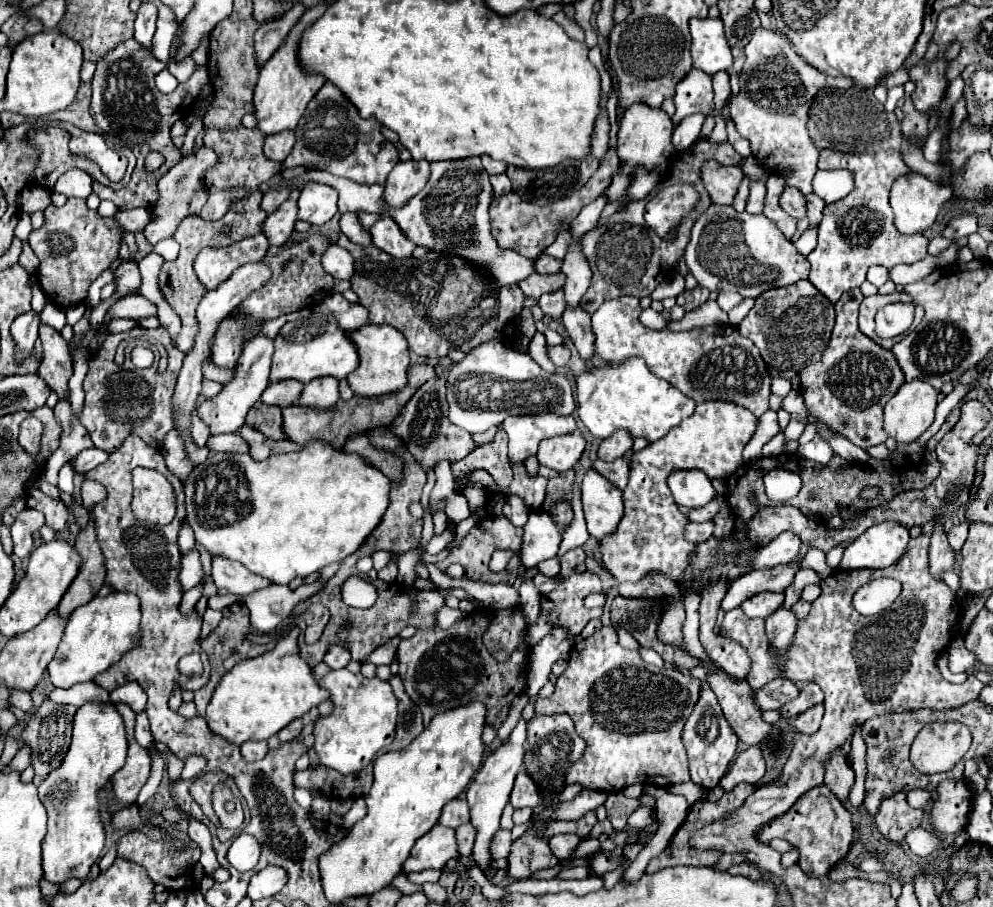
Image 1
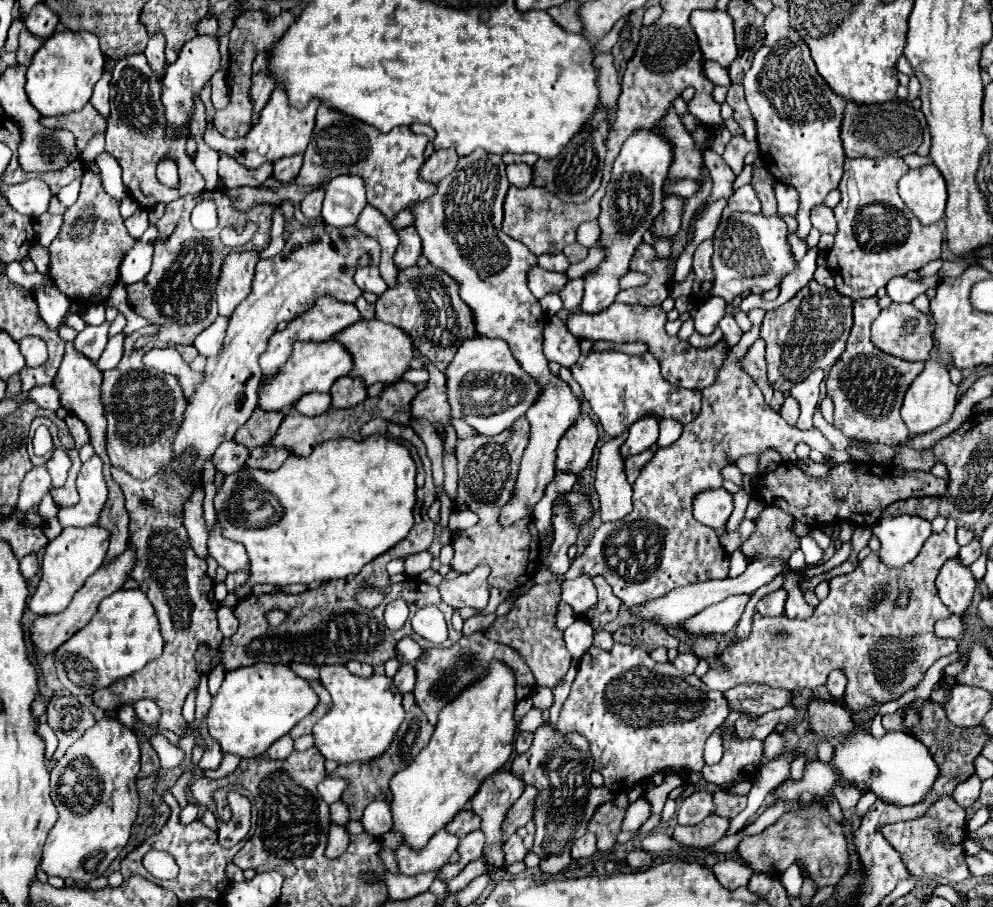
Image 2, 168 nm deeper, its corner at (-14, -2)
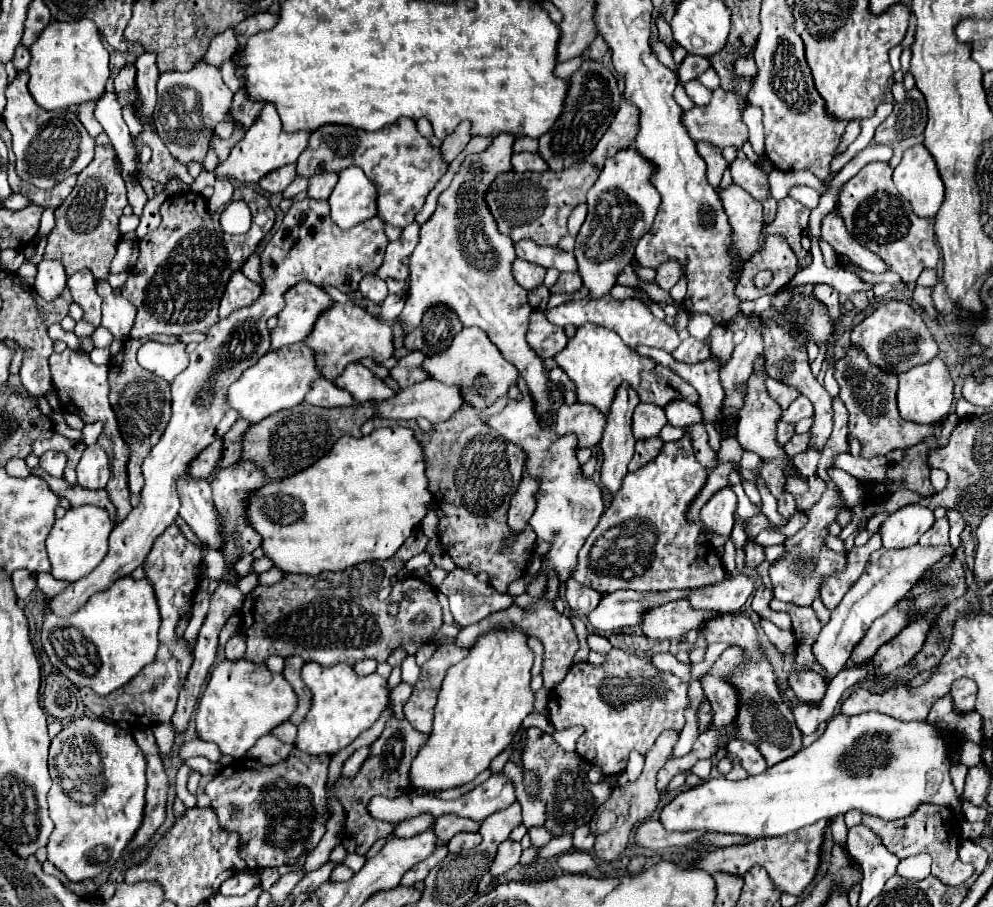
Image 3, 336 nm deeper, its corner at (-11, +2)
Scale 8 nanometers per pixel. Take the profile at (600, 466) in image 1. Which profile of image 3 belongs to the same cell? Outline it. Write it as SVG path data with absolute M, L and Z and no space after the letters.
M659 436L647 438L647 440L639 440L639 442L635 444L633 460L629 462L629 472L635 472L637 468L641 468L641 466L647 464L649 460L653 460L653 458L659 454L661 446L663 446L663 442L661 442Z

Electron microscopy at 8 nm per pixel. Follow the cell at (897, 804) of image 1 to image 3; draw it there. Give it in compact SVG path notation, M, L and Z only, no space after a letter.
M921 804L921 808L917 808L913 816L905 816L905 820L881 820L879 816L863 816L861 822L869 826L877 836L881 836L887 850L901 860L915 854L929 854L932 858L931 874L948 886L963 884L973 874L973 866L959 860L959 826L949 808L941 808L937 804Z

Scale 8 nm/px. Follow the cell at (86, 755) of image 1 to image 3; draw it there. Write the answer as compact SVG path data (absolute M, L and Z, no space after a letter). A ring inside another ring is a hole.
M77 718L51 742L49 772L53 786L47 802L55 830L49 836L47 860L73 882L95 878L119 860L123 848L141 826L147 786L145 756L133 736L119 726ZM93 746L99 752L99 764L91 764ZM101 772L105 780L101 780Z

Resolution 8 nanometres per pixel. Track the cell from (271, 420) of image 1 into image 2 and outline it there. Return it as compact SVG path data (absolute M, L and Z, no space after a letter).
M256 408L252 418L236 432L234 440L246 446L248 450L256 446L264 446L268 442L268 436L272 436L272 432L276 432L276 428L280 426L282 418L284 418L284 412L264 412Z

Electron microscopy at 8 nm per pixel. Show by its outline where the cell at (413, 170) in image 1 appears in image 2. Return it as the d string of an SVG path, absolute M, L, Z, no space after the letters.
M454 148L448 150L436 150L424 164L424 168L420 170L420 176L424 176L424 180L436 180L440 182L444 176L448 176L458 162L458 154Z

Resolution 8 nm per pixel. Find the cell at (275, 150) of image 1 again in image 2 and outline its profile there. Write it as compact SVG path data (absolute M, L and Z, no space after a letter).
M290 156L290 158L278 160L278 162L274 164L272 176L274 176L278 182L282 182L282 184L290 184L290 182L294 182L294 178L298 176L300 166L302 166L302 156Z

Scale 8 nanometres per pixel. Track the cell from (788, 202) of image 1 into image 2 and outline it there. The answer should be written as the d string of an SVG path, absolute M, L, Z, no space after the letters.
M818 204L818 206L812 208L810 218L812 218L812 226L818 228L820 232L836 234L838 226L836 226L836 218L834 218L832 208L828 208L828 206L824 206L824 204Z

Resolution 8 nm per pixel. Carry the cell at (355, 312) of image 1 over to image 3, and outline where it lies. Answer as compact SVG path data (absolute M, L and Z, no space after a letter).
M309 282L295 284L285 294L285 308L279 312L279 324L271 330L271 350L303 342L309 336L317 316L333 304L333 298L319 286Z

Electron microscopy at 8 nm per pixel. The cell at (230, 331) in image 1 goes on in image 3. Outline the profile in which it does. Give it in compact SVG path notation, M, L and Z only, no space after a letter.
M305 198L301 202L293 202L281 222L281 228L261 252L261 296L249 304L249 308L239 308L209 328L207 338L191 354L189 366L173 380L173 416L157 446L143 460L141 468L145 486L141 490L141 502L121 524L113 528L109 536L109 552L101 564L85 578L69 584L63 592L49 598L47 608L55 616L65 618L73 612L79 612L93 594L107 590L115 580L129 576L137 566L143 564L157 536L175 520L181 506L181 500L177 500L177 480L189 476L189 464L197 458L197 454L201 454L213 440L225 436L225 432L229 432L229 428L239 420L235 408L229 408L227 388L239 380L239 376L265 352L269 352L267 320L277 316L285 306L285 292L293 288L293 284L307 280L321 288L333 286L345 294L353 294L357 292L365 274L377 272L387 244L389 242L383 234L383 220L379 216L373 216L349 230L341 230L337 224L333 224L329 216L329 204L325 200Z

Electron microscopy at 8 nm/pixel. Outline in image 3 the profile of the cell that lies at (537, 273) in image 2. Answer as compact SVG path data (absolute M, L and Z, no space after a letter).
M517 258L513 262L513 276L515 276L517 284L523 286L525 290L535 290L537 286L543 284L545 268L541 268L539 264L529 264L527 260Z

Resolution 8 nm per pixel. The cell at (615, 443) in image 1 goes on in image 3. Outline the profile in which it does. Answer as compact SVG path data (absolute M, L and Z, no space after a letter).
M639 404L633 414L633 436L635 440L647 440L649 436L657 436L665 424L667 418L661 406Z

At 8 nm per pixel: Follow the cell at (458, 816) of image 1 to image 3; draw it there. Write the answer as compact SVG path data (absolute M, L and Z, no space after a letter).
M445 814L445 816L435 820L433 830L435 830L439 842L449 842L459 832L477 832L479 822L469 820L469 818L461 818L461 816L455 816L455 814Z

